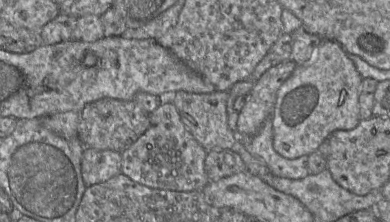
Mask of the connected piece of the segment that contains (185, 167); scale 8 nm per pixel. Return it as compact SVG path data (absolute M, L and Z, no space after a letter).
M160 96L161 104L150 114L150 126L122 153L121 173L131 180L155 189L202 191L209 183L205 171L207 152L186 128L171 99Z

